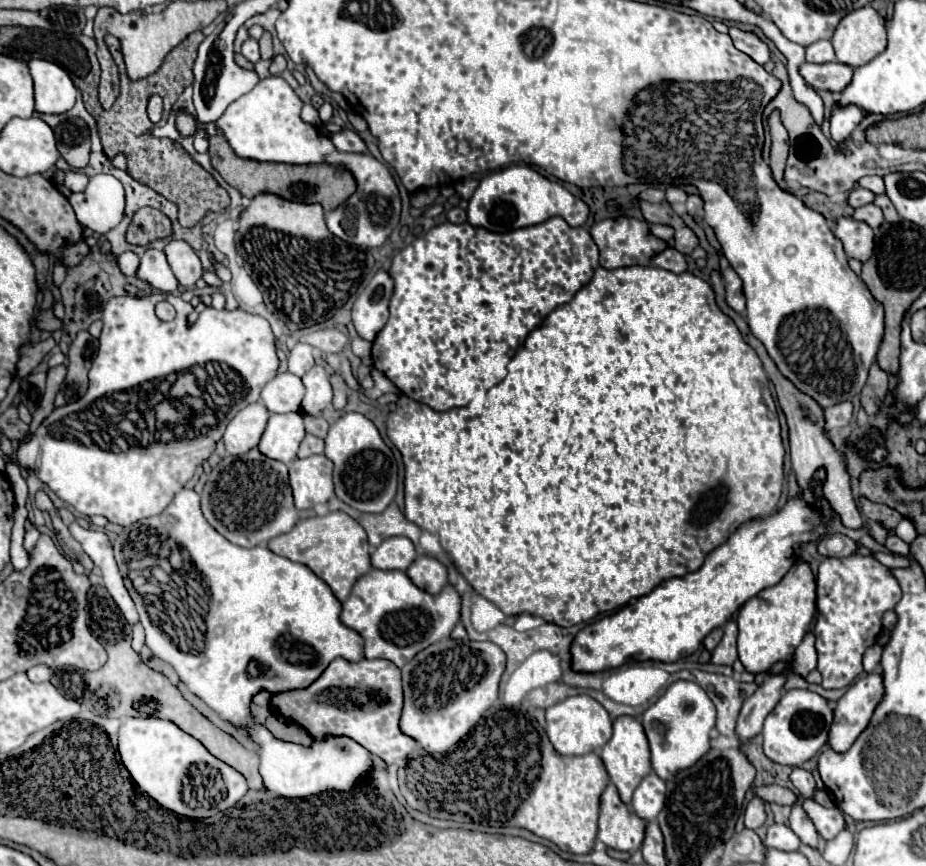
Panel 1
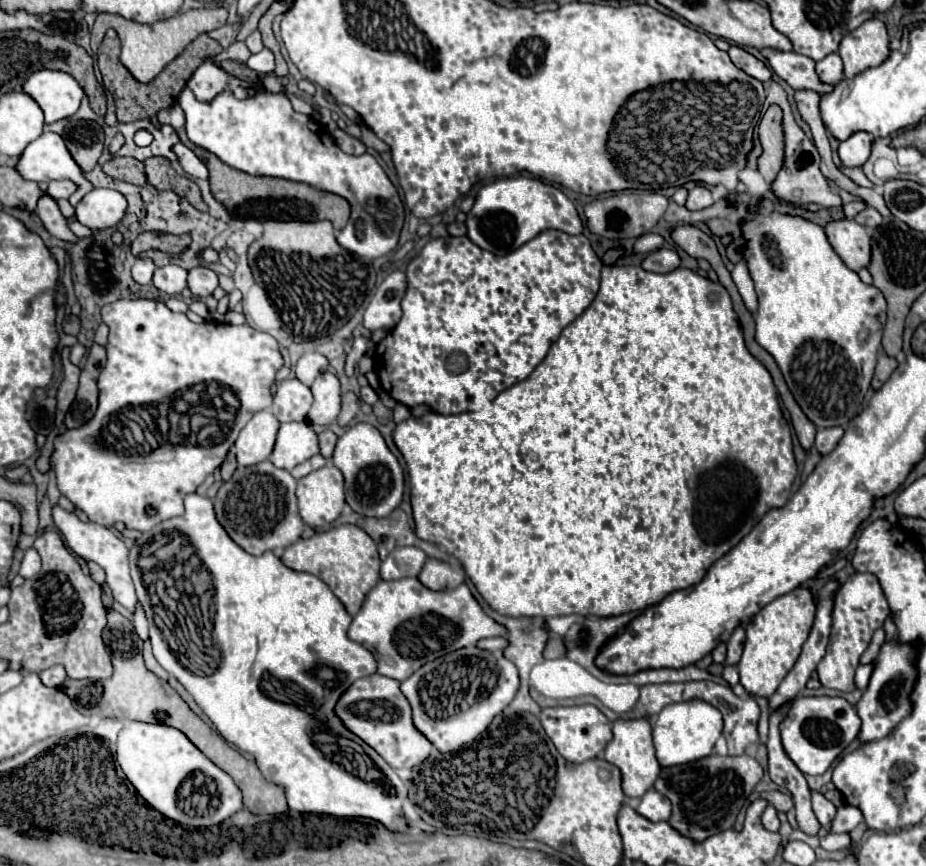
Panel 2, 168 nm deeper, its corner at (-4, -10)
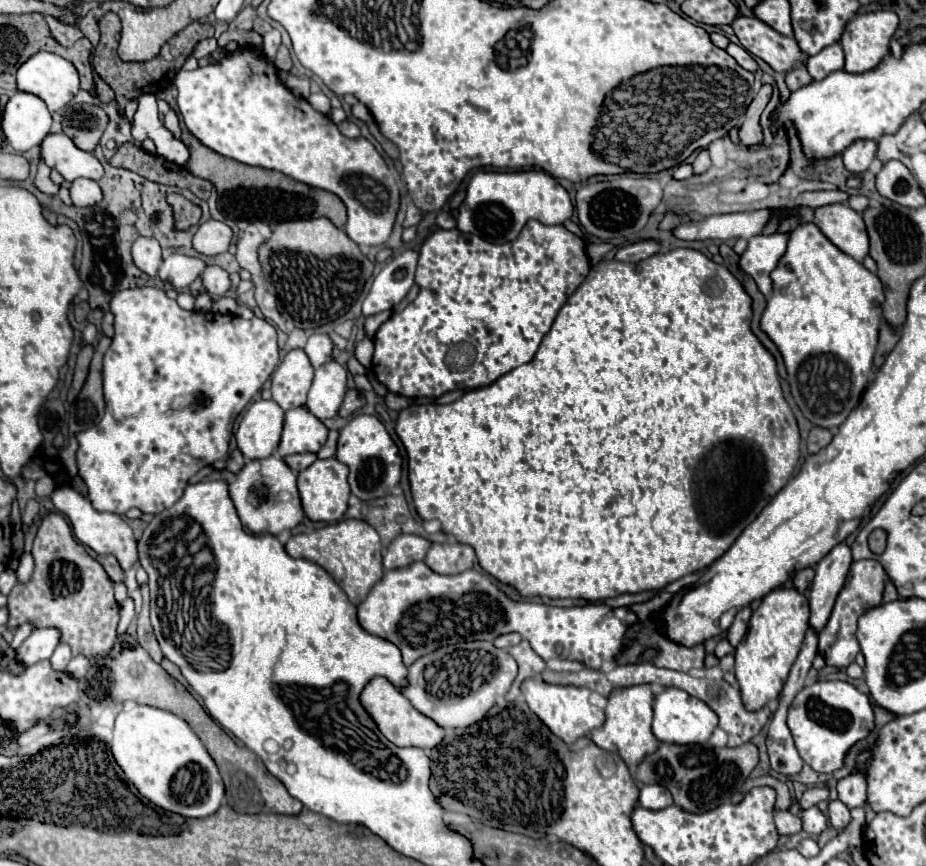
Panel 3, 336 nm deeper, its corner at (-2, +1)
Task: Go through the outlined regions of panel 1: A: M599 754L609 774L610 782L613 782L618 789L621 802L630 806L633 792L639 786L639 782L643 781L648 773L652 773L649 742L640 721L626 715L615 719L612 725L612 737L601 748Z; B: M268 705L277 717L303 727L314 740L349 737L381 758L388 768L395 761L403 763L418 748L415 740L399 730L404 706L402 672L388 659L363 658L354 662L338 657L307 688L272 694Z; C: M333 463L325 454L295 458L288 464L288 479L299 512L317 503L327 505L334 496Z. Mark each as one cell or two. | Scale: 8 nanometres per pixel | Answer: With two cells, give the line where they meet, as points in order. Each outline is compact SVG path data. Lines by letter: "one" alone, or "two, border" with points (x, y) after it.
A: one
B: one
C: one

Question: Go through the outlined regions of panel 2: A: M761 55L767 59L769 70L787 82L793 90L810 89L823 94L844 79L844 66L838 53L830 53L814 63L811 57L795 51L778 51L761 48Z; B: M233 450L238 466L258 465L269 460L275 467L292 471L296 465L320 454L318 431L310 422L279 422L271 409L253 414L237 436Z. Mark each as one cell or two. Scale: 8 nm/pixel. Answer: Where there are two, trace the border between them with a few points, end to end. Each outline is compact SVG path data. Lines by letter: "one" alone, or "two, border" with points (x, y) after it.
A: two, border (815, 63), (815, 74), (823, 82), (832, 86)
B: two, border (281, 423), (275, 441), (268, 459)

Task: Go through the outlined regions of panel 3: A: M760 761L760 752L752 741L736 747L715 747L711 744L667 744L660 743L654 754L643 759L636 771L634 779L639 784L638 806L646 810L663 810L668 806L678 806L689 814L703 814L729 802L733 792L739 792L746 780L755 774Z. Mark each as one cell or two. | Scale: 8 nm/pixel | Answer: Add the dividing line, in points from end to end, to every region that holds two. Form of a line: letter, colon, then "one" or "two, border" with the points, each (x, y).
A: two, border (639, 784), (642, 782), (663, 784), (674, 804)

